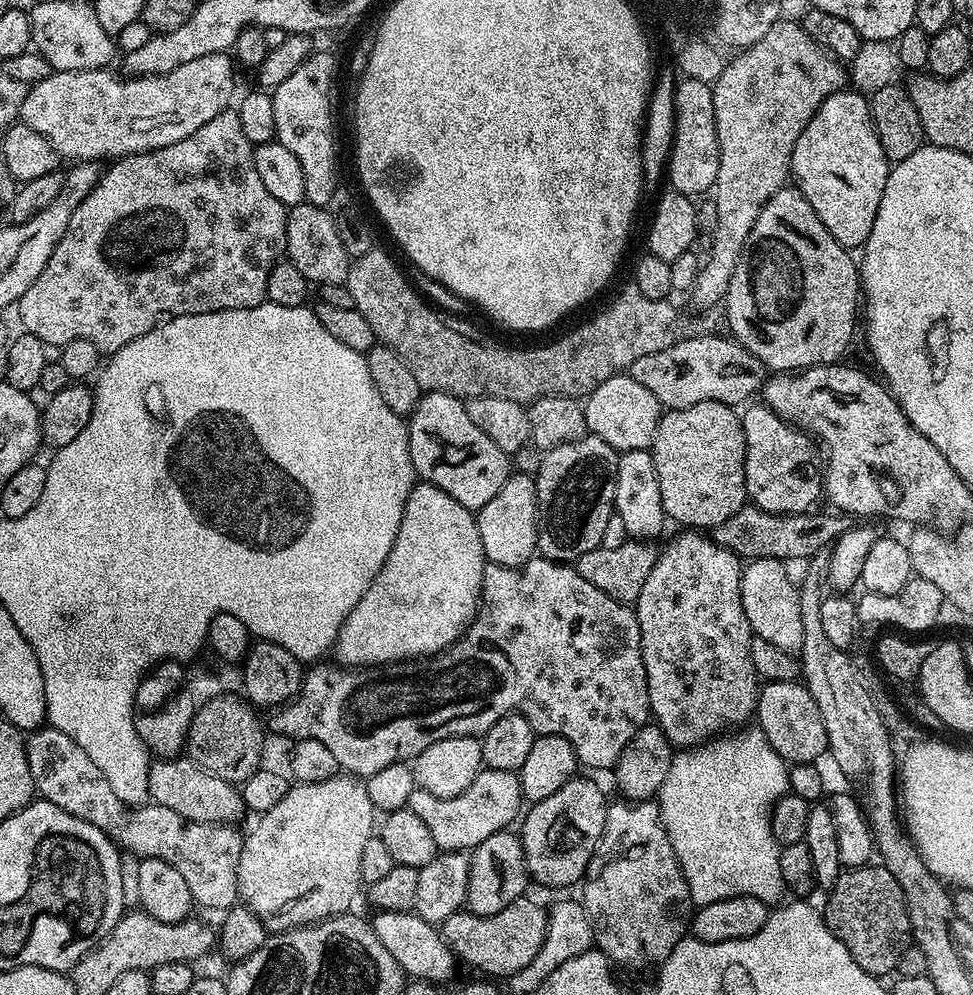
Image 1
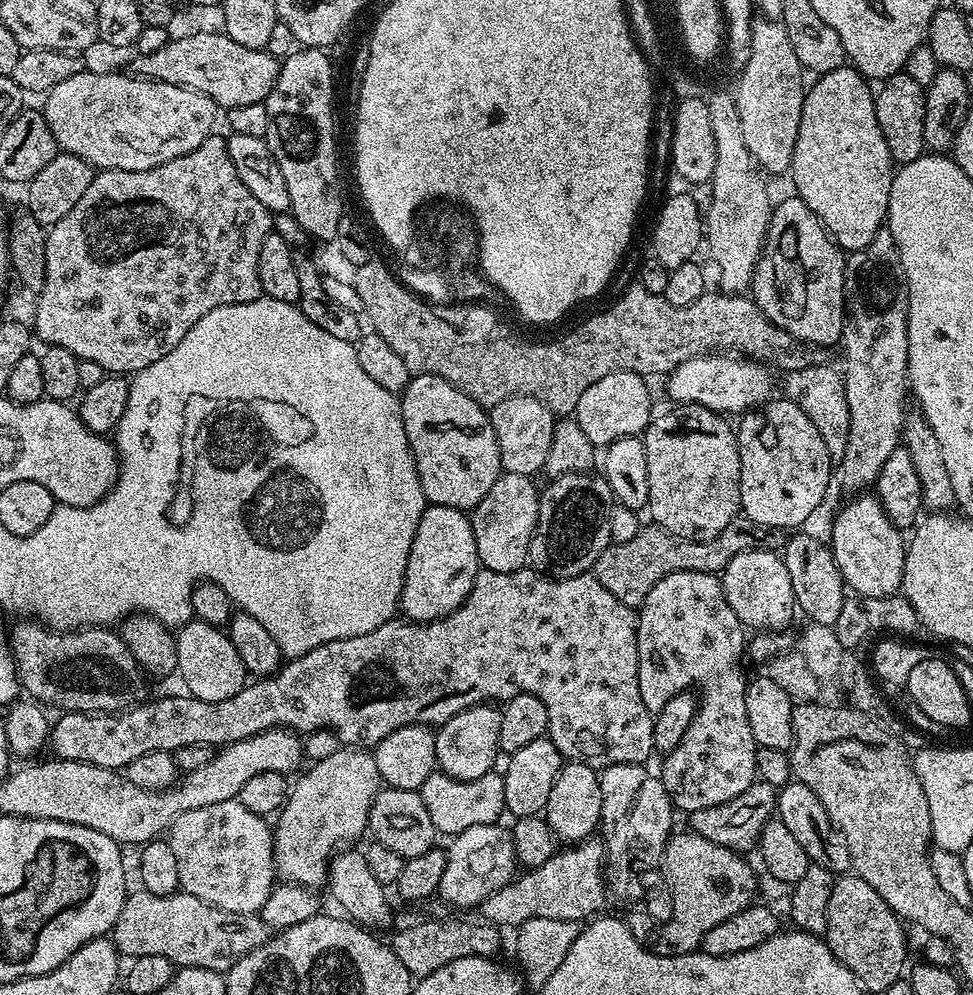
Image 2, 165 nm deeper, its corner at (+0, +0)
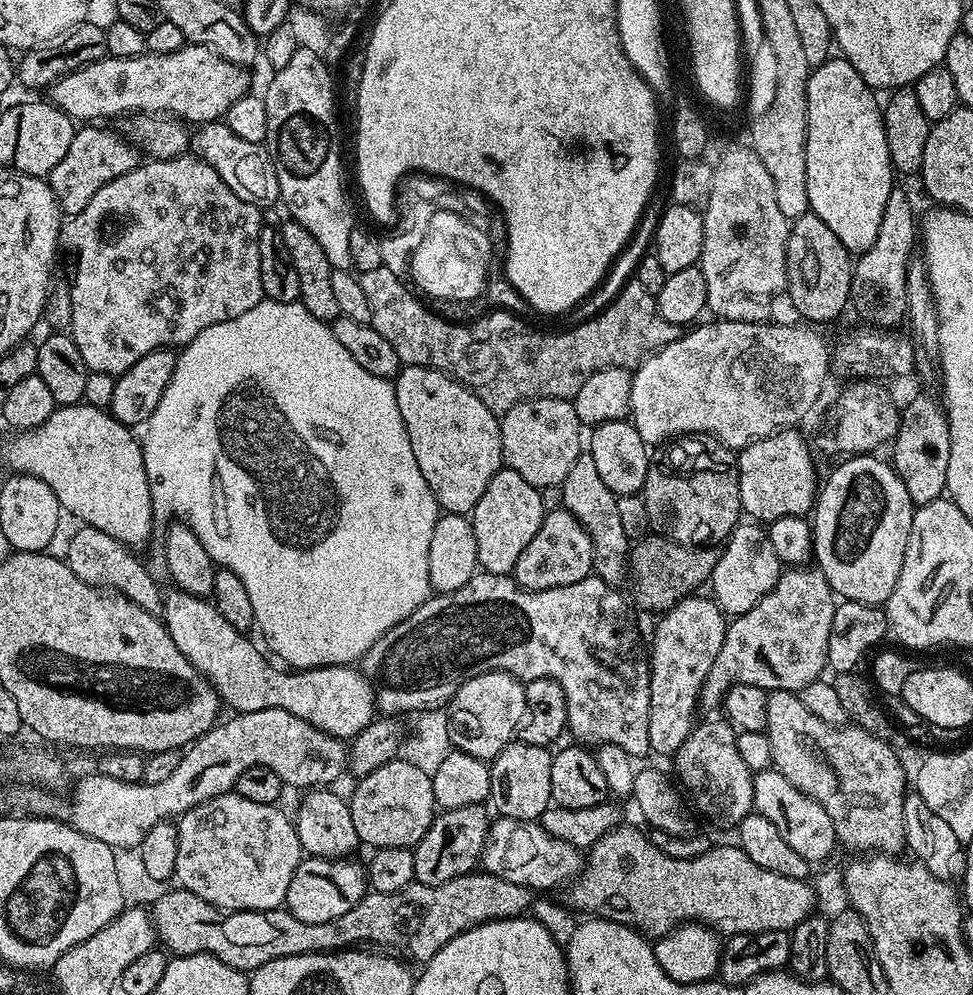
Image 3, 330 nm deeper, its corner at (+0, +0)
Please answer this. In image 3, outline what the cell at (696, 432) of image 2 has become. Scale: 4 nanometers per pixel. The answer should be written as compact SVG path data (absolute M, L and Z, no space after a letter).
M699 434L675 437L657 452L660 453L657 456L655 453L648 461L648 473L642 493L651 527L659 535L689 546L716 546L727 540L742 520L737 453L712 436Z

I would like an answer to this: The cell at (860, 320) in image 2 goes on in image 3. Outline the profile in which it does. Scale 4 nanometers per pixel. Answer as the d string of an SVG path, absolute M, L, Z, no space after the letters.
M893 187L890 198L886 198L886 210L882 210L882 226L878 226L878 238L874 238L874 246L870 250L859 253L852 266L851 307L861 316L863 323L877 328L895 329L896 324L905 319L908 303L906 302L906 274L908 266L914 259L912 250L918 246L918 212L912 209L912 200L900 189Z

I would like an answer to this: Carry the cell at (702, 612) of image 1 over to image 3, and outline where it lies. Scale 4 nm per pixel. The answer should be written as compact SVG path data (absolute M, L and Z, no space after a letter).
M689 594L680 600L673 608L668 609L659 617L656 624L656 633L652 636L650 644L650 749L660 756L672 758L676 751L691 734L694 721L692 711L697 711L700 691L706 682L706 674L710 674L710 666L714 666L714 658L718 658L718 650L722 650L726 617L721 612L715 600L704 594Z

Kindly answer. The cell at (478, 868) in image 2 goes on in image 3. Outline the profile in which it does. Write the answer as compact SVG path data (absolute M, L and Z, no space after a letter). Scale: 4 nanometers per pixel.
M505 816L491 821L482 857L483 871L523 888L539 890L556 888L559 884L567 885L579 876L581 867L581 849L570 846L570 842L562 838L546 834L546 830L537 821L515 820Z

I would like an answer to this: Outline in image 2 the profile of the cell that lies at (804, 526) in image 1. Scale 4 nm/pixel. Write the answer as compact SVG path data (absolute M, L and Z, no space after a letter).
M747 518L731 520L726 530L722 530L722 534L709 540L679 540L664 528L644 526L630 542L611 543L606 550L602 550L592 567L591 575L595 576L598 582L602 582L602 586L606 586L606 590L610 590L610 594L614 594L618 602L636 610L644 603L646 594L650 594L650 590L654 590L654 586L658 586L658 582L666 578L666 574L682 570L720 574L730 562L730 558L734 558L734 554L763 548L780 550L784 547L785 539L785 529L762 526Z

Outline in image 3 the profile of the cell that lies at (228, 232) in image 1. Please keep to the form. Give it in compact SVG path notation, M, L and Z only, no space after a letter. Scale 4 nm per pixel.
M195 154L175 156L172 160L153 160L141 163L134 170L114 178L114 182L106 182L94 198L90 198L86 210L82 214L65 219L60 226L60 248L68 255L72 263L72 278L70 278L70 335L78 353L82 356L82 362L89 372L101 372L118 377L138 358L150 354L159 348L169 346L183 346L188 344L202 330L214 326L218 322L226 322L230 318L238 318L238 314L246 314L246 310L254 310L260 301L265 299L262 290L262 269L258 267L258 238L260 237L261 209L250 202L242 202L222 178L218 178L218 170L210 166L204 160L199 160Z

